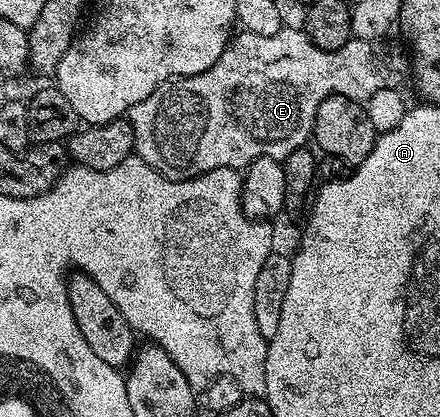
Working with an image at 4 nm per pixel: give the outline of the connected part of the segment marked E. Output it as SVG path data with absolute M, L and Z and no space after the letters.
M282 28L278 32L274 32L274 36L254 36L240 32L229 41L227 48L222 52L222 56L218 56L216 63L210 68L206 68L206 72L198 72L194 76L186 76L185 78L170 78L158 88L154 88L154 92L150 92L150 96L146 96L146 100L134 104L134 108L128 110L126 117L134 132L134 154L135 157L146 160L146 164L150 164L150 168L157 170L162 176L173 178L175 182L181 182L187 178L197 178L214 168L222 168L223 166L229 166L232 170L247 168L252 162L262 157L283 160L290 156L290 152L305 149L309 145L308 142L312 138L312 125L318 112L318 104L322 104L322 100L335 94L341 94L353 100L367 100L374 92L379 92L382 89L397 89L401 85L399 82L404 77L407 79L409 74L410 58L405 47L403 50L402 47L395 46L392 40L378 42L353 40L337 50L323 50L315 46L300 28L296 28L296 30Z

